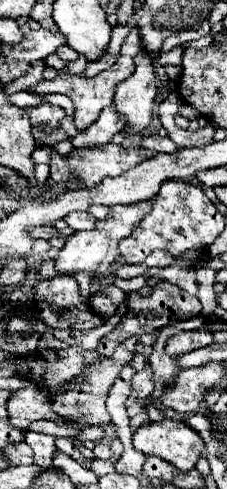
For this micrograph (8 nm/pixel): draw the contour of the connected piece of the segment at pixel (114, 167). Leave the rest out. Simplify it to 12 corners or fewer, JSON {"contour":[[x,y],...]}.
{"contour":[[114,143],[72,149],[70,171],[86,187],[118,177],[156,151]]}

